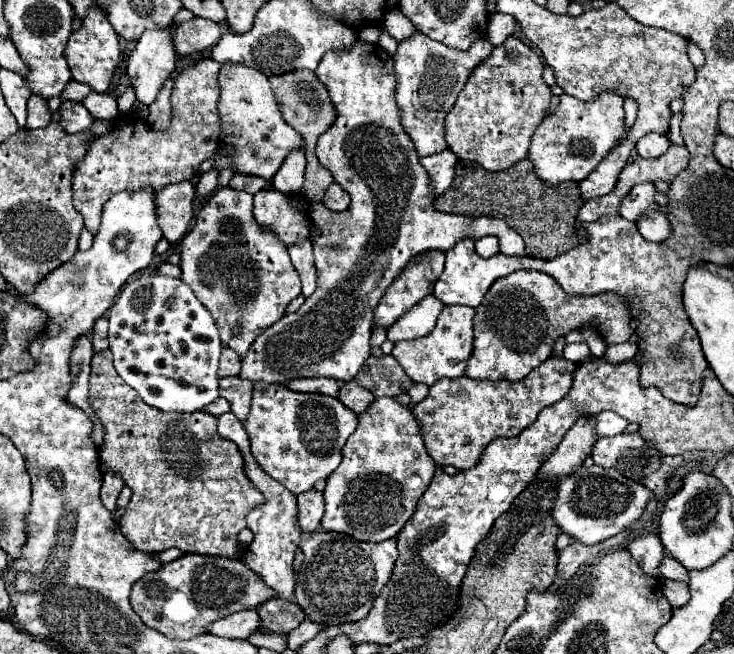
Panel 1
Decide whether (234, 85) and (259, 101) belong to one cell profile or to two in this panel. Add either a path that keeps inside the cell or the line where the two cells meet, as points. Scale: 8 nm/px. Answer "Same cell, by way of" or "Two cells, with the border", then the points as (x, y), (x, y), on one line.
Same cell, by way of (248, 86)

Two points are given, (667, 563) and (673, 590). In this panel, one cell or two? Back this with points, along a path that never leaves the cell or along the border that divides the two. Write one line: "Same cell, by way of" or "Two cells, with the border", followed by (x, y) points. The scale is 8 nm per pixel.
Two cells, with the border (661, 578), (679, 580), (680, 582), (689, 585)

